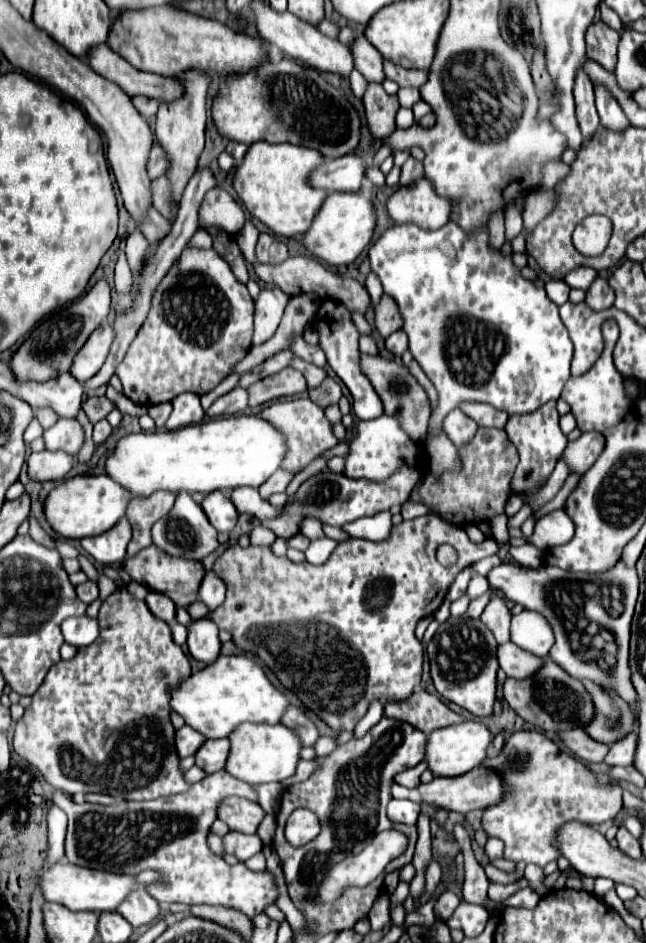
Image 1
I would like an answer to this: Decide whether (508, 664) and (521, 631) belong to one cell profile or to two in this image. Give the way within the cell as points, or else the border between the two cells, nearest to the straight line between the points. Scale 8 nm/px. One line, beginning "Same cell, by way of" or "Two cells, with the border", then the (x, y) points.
Two cells, with the border (511, 640), (512, 643), (521, 647), (524, 651), (543, 658)

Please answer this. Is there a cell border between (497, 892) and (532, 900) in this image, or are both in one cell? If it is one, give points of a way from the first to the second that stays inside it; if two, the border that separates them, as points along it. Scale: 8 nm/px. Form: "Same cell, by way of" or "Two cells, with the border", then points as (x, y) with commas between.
Two cells, with the border (501, 904), (508, 897), (516, 893), (516, 891), (529, 886)

